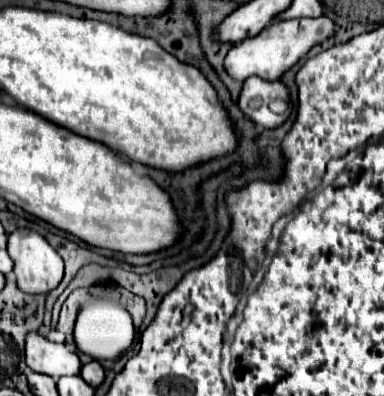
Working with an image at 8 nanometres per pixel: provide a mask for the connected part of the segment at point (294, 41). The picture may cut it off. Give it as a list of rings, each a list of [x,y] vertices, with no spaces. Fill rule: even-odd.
[[[327,16],[321,18],[299,18],[299,20],[279,20],[267,26],[261,34],[235,44],[227,58],[225,68],[235,80],[247,80],[249,76],[259,76],[263,80],[279,80],[287,70],[291,70],[313,46],[335,34],[335,22]]]

